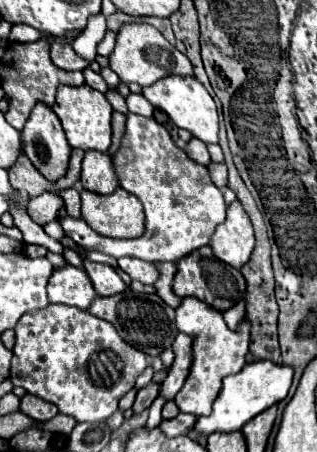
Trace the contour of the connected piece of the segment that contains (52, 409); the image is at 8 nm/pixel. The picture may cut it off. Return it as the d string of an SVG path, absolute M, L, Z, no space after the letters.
M23 396L21 398L21 412L25 412L27 416L31 416L33 420L39 420L39 422L47 422L51 418L55 418L59 414L59 408L51 402L45 402L37 396Z

